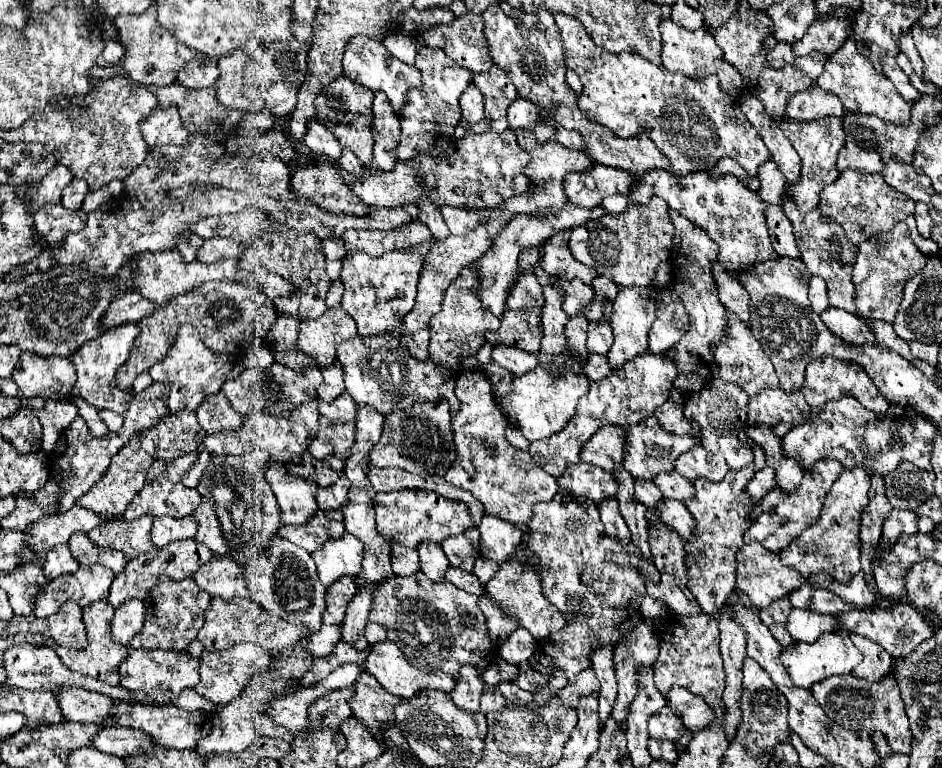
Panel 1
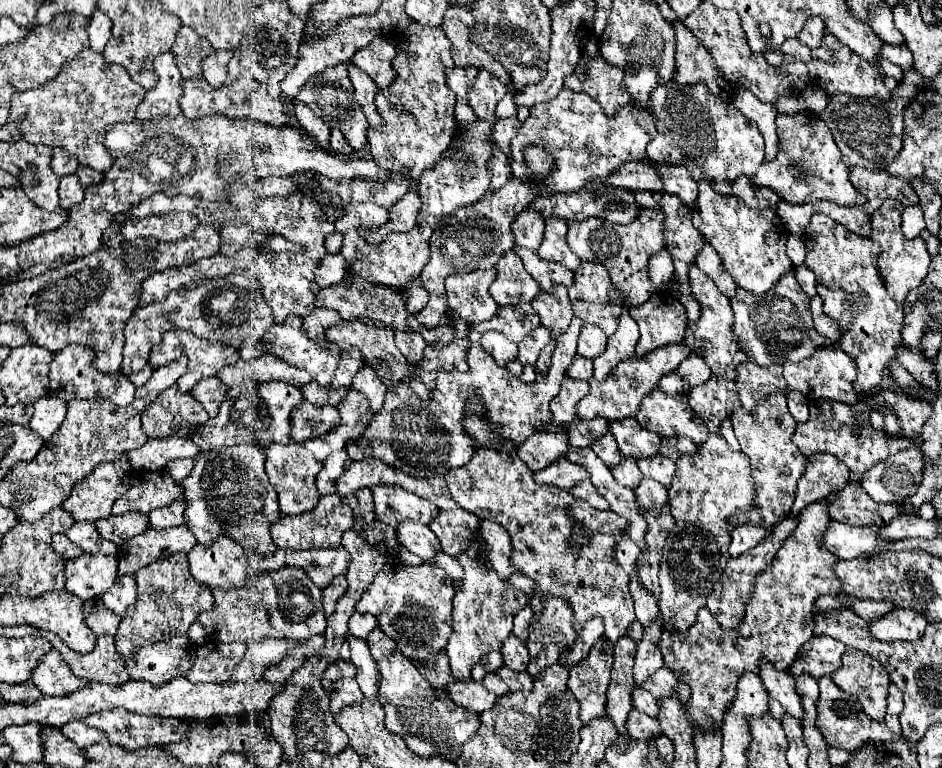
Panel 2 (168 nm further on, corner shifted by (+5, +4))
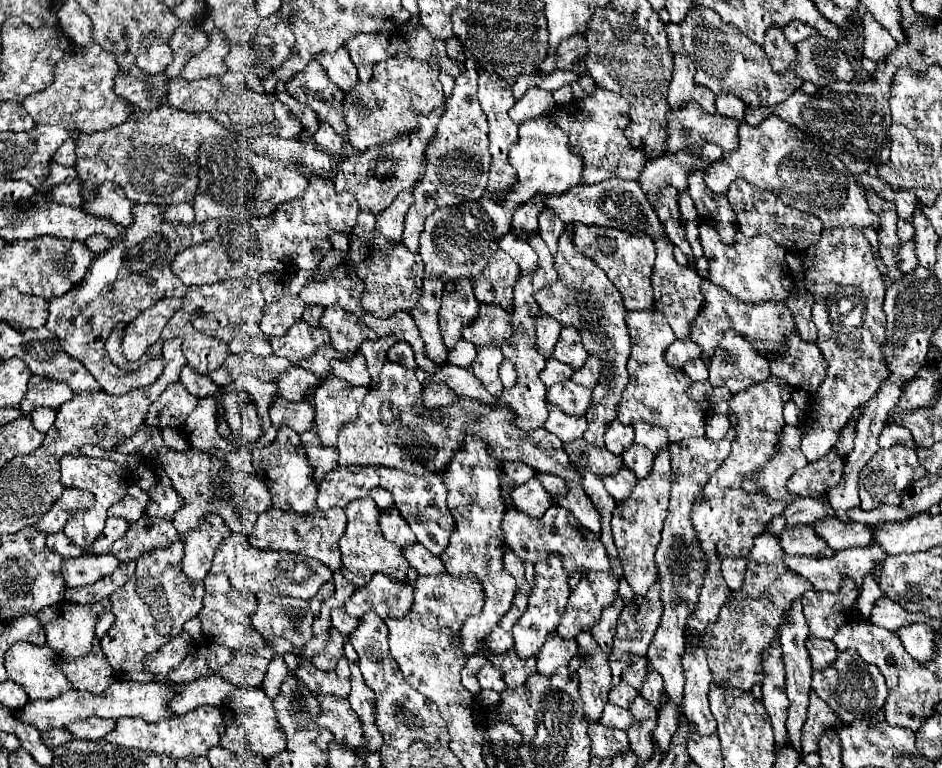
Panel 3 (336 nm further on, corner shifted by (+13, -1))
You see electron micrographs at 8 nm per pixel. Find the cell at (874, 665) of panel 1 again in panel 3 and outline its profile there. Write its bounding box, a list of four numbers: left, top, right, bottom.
[813,650,887,722]

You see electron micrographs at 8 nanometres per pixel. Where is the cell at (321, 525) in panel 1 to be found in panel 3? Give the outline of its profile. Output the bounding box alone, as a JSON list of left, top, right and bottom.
[249,508,347,570]

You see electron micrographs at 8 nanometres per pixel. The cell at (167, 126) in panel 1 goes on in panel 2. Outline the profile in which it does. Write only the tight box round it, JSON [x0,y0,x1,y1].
[137,53,183,121]

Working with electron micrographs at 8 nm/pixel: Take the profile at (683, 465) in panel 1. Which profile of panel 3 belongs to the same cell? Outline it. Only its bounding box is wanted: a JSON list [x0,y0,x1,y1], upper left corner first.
[633,422,669,454]

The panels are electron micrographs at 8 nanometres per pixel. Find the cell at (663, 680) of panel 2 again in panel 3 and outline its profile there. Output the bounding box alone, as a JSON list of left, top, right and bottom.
[625,658,647,690]

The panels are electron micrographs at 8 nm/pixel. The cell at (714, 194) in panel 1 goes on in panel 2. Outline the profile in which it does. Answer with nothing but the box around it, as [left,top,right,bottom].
[693,181,793,295]

